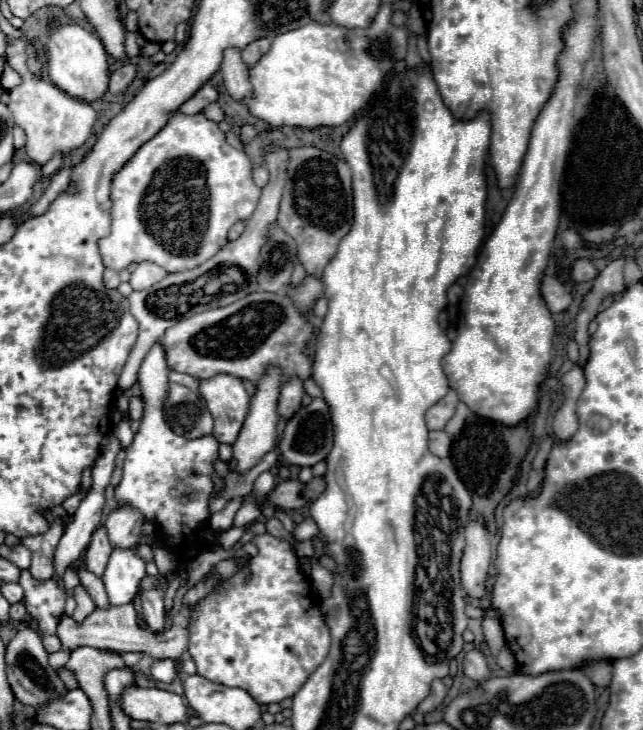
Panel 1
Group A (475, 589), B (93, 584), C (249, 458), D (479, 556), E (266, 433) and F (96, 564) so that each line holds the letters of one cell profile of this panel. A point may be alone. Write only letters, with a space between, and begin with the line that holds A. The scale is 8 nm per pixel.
A D
B
C E
F

